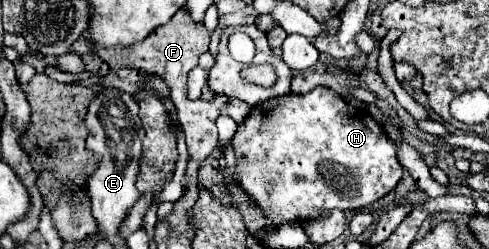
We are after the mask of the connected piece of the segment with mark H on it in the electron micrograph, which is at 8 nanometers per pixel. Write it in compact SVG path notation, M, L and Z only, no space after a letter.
M319 86L309 94L287 94L253 106L237 128L233 152L237 186L263 210L273 228L279 228L285 222L303 224L305 220L319 218L325 210L357 210L369 206L391 192L403 176L397 150L381 124L375 122L365 108L349 106L335 90L325 86Z

